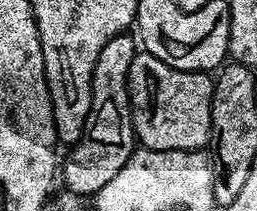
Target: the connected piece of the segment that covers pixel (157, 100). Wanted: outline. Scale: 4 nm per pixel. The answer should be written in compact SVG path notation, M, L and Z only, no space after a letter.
M145 50L135 51L128 70L130 113L137 143L148 150L196 152L210 142L213 79L205 72L176 70Z

